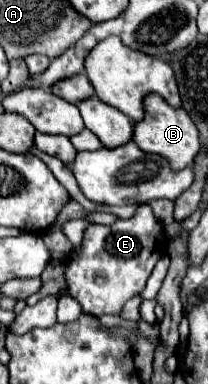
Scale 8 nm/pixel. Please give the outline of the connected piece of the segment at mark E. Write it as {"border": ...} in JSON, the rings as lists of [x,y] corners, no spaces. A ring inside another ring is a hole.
{"border":[[[139,205],[135,215],[113,225],[89,223],[81,241],[79,255],[65,265],[67,293],[83,307],[87,315],[119,315],[127,299],[141,293],[155,263],[165,255],[163,227],[157,223],[149,205]]]}

